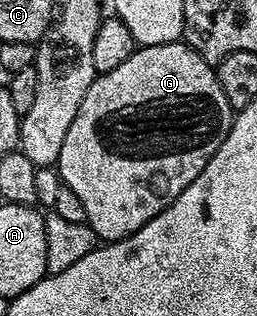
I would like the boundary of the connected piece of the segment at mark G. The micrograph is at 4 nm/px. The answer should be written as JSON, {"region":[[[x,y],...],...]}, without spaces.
{"region":[[[178,40],[167,44],[142,46],[134,49],[132,56],[123,60],[123,64],[115,68],[115,72],[107,72],[98,76],[91,84],[91,88],[87,88],[87,96],[83,96],[83,104],[79,104],[79,112],[75,112],[75,120],[71,120],[71,128],[67,128],[67,136],[63,140],[63,149],[59,152],[59,160],[55,169],[60,174],[63,185],[71,188],[75,196],[79,196],[83,209],[87,211],[85,222],[96,232],[98,239],[105,242],[117,242],[121,238],[139,232],[143,224],[159,216],[159,212],[166,210],[180,196],[183,188],[187,188],[187,184],[191,184],[195,176],[199,176],[199,172],[207,168],[219,144],[227,140],[227,132],[233,127],[234,117],[235,111],[231,108],[231,104],[227,104],[227,96],[223,96],[223,88],[219,88],[216,69],[200,58],[188,44]]]}

